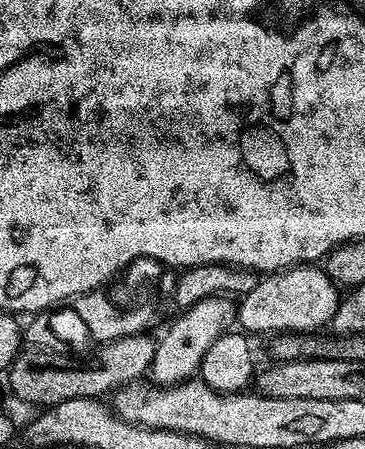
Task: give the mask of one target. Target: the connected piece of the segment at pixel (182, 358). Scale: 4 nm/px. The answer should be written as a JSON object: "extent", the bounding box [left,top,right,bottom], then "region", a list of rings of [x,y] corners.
{"extent":[149,295,237,385],"region":[[[216,295],[209,297],[205,301],[199,301],[197,305],[192,307],[184,307],[178,312],[179,316],[172,321],[167,327],[167,332],[163,336],[158,336],[155,344],[155,356],[151,362],[149,372],[150,378],[156,384],[170,385],[172,383],[183,383],[187,379],[192,378],[198,372],[201,361],[205,357],[205,353],[209,349],[209,345],[213,345],[213,341],[217,341],[217,337],[226,335],[232,330],[237,323],[237,303],[234,299],[218,299]]]}

